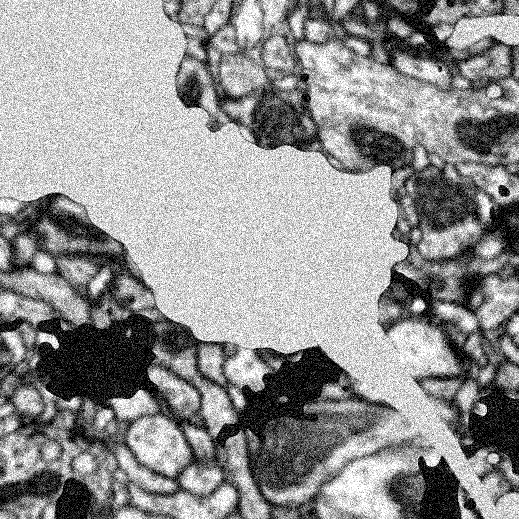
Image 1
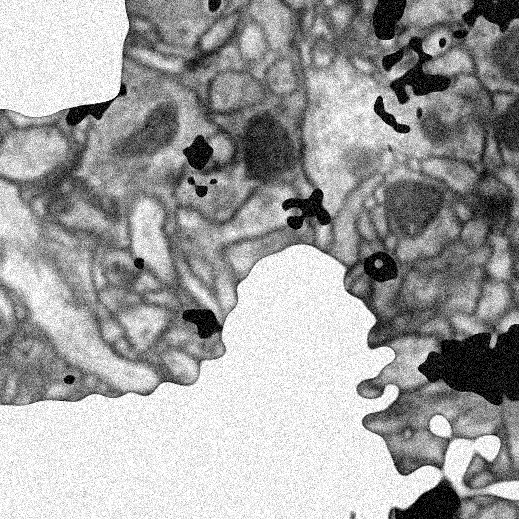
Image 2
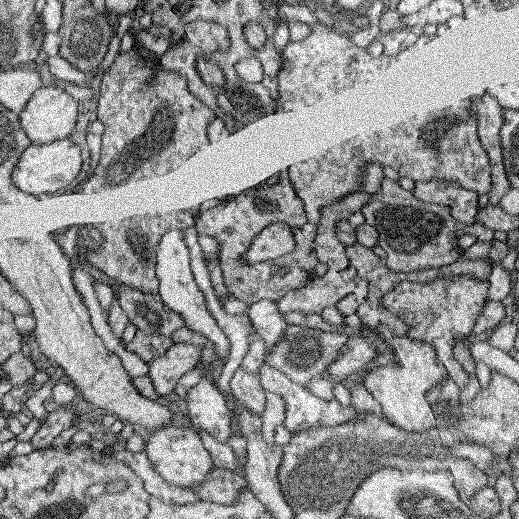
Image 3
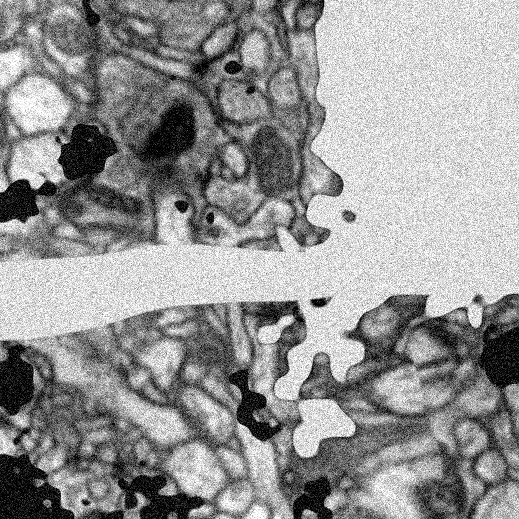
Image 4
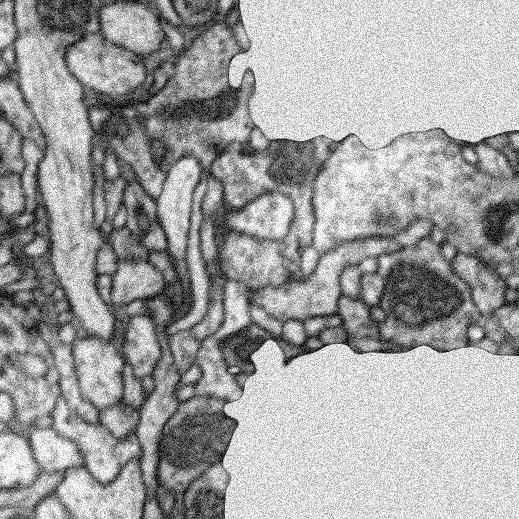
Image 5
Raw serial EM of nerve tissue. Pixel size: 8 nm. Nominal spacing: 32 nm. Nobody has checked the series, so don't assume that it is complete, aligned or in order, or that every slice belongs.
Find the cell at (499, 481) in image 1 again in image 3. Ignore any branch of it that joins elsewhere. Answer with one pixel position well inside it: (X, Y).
(486, 505)

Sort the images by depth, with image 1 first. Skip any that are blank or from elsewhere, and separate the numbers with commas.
1, 4, 2, 5, 3

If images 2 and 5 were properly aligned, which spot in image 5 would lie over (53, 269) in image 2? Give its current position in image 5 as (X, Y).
(87, 186)

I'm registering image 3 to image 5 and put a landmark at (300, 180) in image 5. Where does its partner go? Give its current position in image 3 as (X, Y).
(276, 180)

